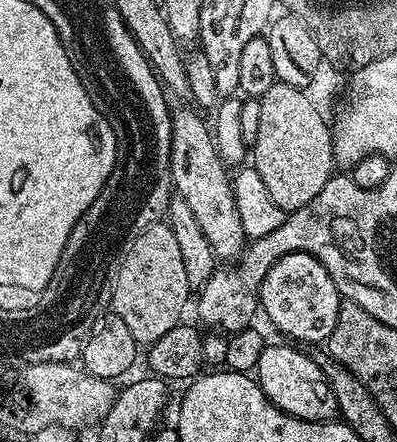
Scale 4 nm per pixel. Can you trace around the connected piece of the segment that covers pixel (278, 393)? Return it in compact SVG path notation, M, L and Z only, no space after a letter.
M267 344L264 352L260 352L260 362L256 371L258 387L272 404L276 404L276 408L280 408L286 414L309 422L331 421L338 414L338 405L324 372L315 364L309 353L305 354L302 351L305 349L294 344L286 345L290 346Z

